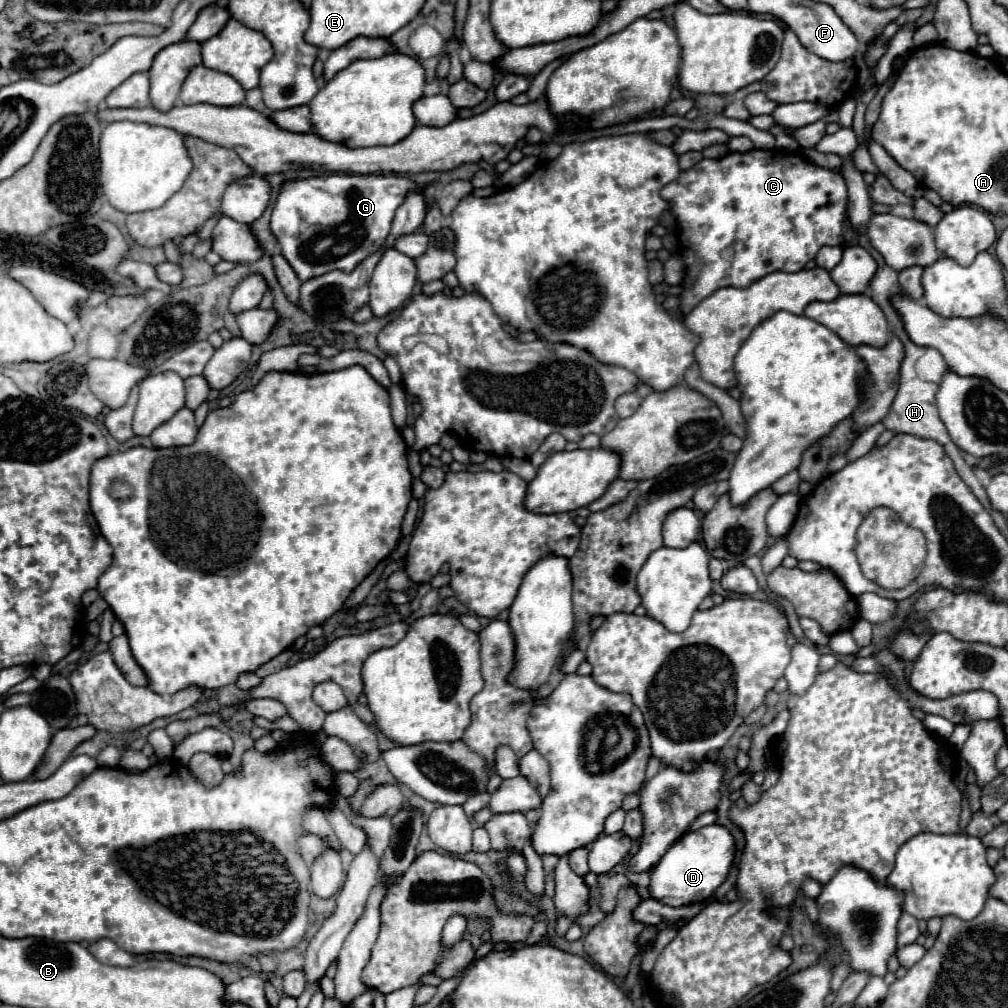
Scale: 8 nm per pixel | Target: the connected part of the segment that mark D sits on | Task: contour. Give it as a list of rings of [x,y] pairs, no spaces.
[[[721,824],[703,826],[695,832],[685,834],[665,852],[661,862],[651,870],[651,898],[657,898],[659,902],[665,902],[669,906],[683,906],[685,902],[699,902],[711,898],[713,892],[729,876],[735,850],[737,842],[733,834]]]

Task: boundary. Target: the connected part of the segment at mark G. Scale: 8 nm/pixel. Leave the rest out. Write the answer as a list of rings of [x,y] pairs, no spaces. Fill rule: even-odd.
[[[327,174],[285,182],[275,202],[271,230],[283,246],[281,254],[303,282],[331,270],[351,272],[385,244],[397,206],[415,186],[409,178],[393,174]]]

